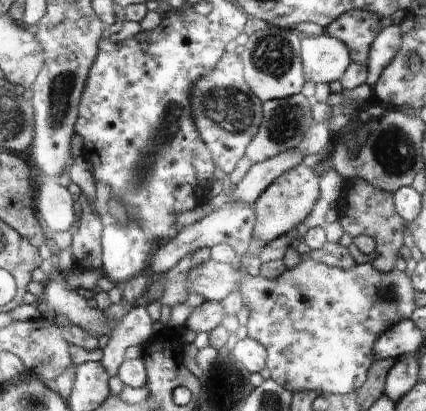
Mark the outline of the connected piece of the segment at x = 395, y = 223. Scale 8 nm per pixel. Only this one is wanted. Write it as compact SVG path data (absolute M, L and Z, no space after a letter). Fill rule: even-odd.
M352 178L344 183L343 193L336 208L340 213L338 220L346 234L352 238L365 234L376 242L374 252L369 255L362 253L354 243L350 244L347 248L350 256L357 264L370 263L379 271L389 273L390 268L394 266L394 258L398 256L398 248L402 246L402 228L404 228L404 220L397 212L393 192L374 188L364 178Z

